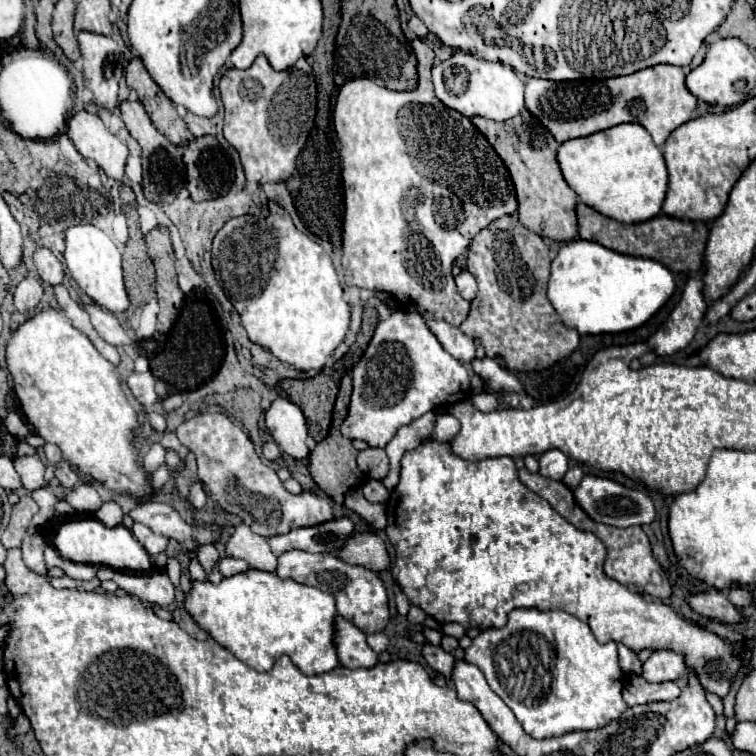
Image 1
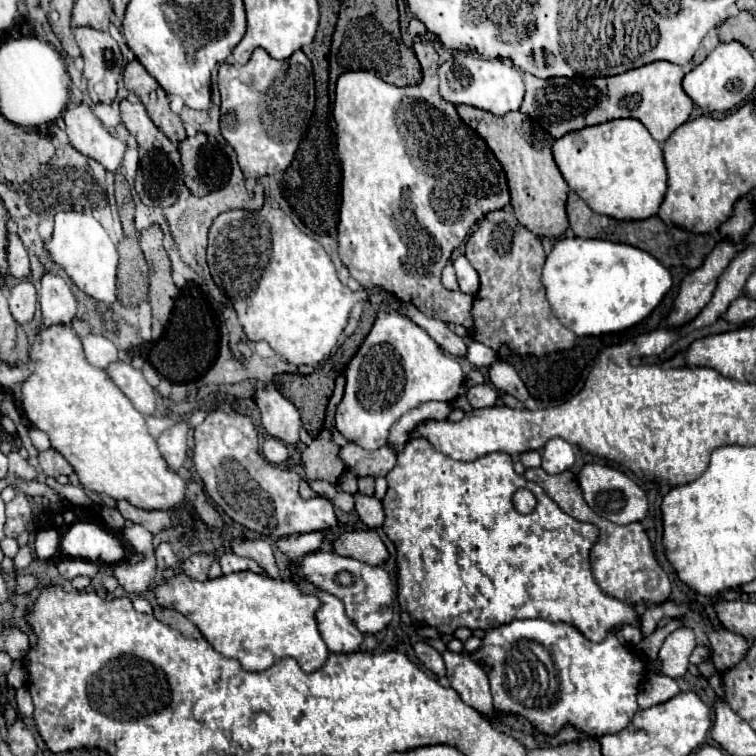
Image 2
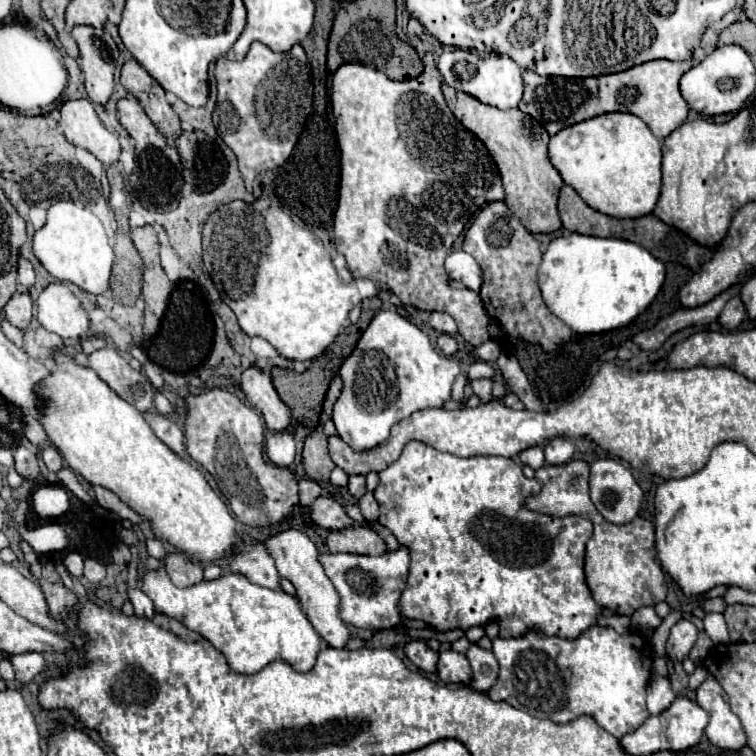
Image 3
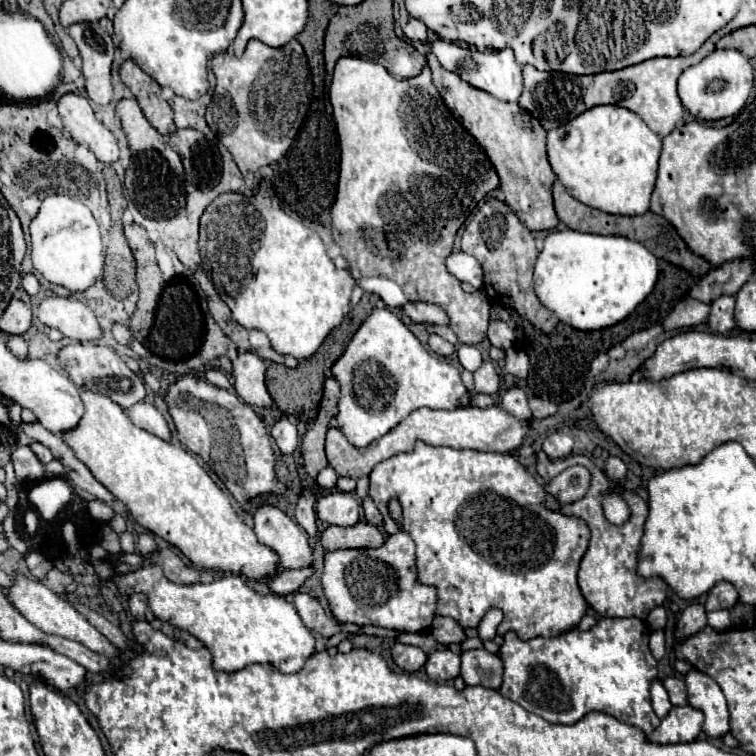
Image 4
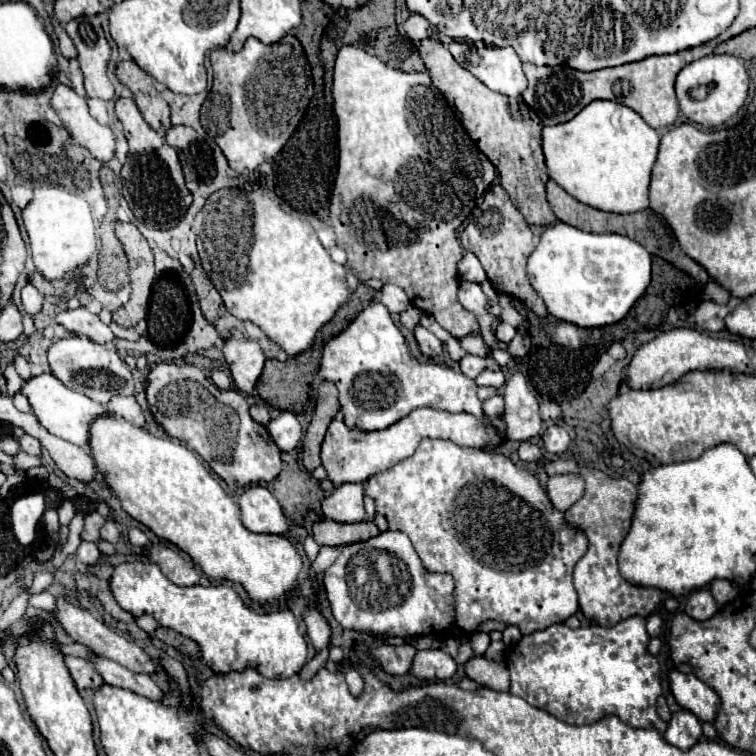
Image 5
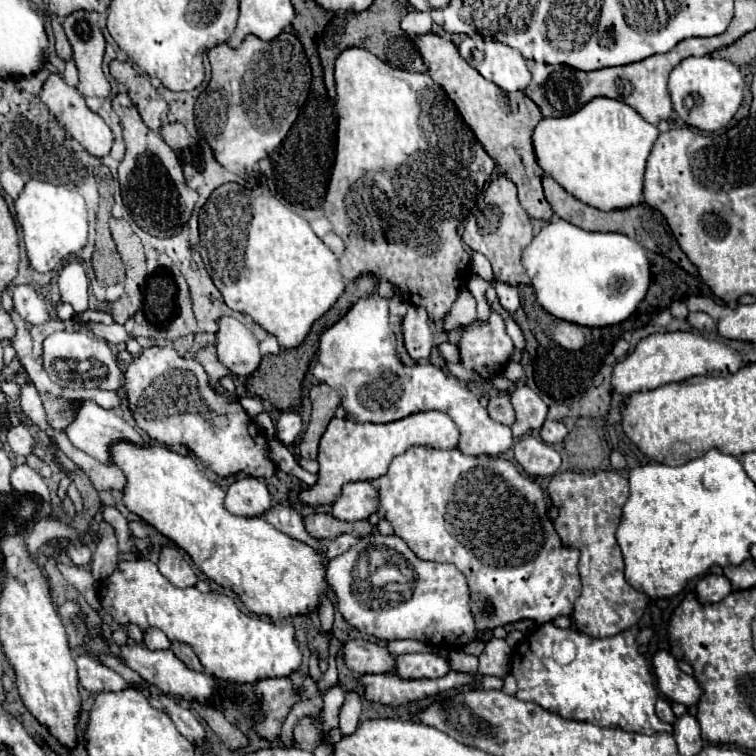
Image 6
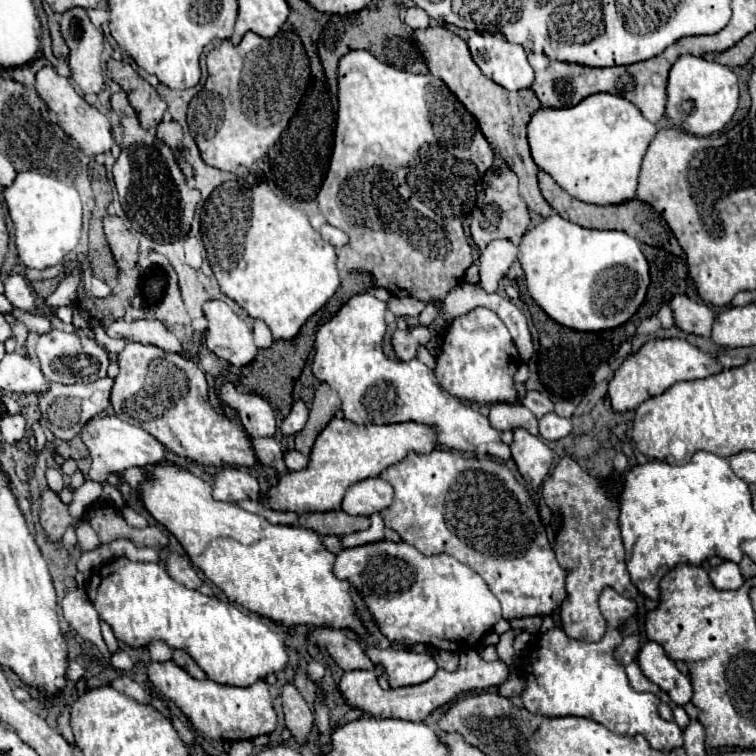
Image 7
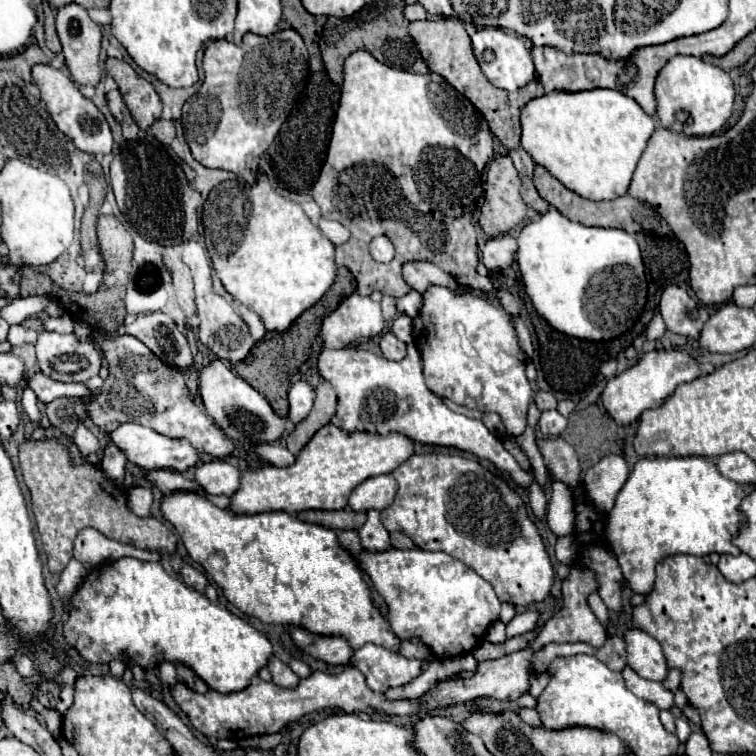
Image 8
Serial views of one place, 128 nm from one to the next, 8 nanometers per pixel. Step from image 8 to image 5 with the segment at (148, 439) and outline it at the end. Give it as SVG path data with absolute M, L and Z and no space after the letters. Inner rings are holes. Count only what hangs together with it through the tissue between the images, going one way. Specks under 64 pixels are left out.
M40 374L40 376L34 376L30 378L28 382L24 382L22 386L22 394L30 400L30 406L38 418L38 422L54 436L58 438L64 438L76 446L82 446L82 448L88 448L90 444L90 424L98 418L98 416L104 416L108 414L108 410L90 400L88 396L80 394L80 392L74 392L72 388L66 388L58 378L54 378L52 374Z

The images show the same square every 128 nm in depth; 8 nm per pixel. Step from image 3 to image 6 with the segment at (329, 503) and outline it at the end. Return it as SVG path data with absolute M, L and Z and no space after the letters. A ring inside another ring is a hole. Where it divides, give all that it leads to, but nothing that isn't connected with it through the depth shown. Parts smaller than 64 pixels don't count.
M350 482L342 496L332 504L332 516L338 520L366 520L378 508L378 490L372 482Z

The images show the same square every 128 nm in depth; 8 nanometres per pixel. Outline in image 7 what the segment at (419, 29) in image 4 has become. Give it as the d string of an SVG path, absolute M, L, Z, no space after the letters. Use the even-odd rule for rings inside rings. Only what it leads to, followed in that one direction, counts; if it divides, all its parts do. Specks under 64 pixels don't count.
M414 6L414 8L408 8L408 10L406 10L404 22L406 22L412 30L428 28L428 26L430 26L430 18L428 18L428 14L426 14L422 8L418 8L418 6Z

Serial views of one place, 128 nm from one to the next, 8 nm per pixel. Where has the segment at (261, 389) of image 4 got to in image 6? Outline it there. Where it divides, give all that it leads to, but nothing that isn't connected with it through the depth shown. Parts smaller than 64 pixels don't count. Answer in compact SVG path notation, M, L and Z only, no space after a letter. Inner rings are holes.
M222 316L218 320L216 352L220 362L236 376L252 374L262 360L256 336L232 316Z

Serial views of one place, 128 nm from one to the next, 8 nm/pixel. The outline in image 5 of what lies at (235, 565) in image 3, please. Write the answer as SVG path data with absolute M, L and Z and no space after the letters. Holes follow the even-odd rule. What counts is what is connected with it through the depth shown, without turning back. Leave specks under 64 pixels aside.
M322 546L316 562L312 564L312 570L316 574L322 574L338 558L338 554L340 554L340 546Z

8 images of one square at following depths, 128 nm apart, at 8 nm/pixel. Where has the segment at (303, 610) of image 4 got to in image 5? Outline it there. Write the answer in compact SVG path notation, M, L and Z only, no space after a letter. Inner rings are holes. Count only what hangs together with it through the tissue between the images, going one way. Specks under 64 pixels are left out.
M310 608L304 616L304 624L306 624L306 634L308 634L314 650L316 652L324 650L328 646L328 640L330 640L330 626L324 620L322 612L318 608Z

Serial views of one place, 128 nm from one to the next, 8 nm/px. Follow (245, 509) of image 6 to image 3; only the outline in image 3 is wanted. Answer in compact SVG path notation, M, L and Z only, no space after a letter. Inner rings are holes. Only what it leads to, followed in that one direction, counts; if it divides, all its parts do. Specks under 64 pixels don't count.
M286 528L286 530L278 532L278 534L270 534L264 540L264 546L270 552L270 556L274 558L280 576L288 578L296 586L296 594L298 594L298 600L302 604L302 610L306 612L306 616L312 622L312 626L316 628L316 632L332 648L344 648L346 642L350 640L350 632L348 632L346 624L340 620L340 616L338 616L338 602L340 600L338 600L338 594L336 594L332 582L324 574L322 564L318 562L318 550L316 550L314 542L302 530Z

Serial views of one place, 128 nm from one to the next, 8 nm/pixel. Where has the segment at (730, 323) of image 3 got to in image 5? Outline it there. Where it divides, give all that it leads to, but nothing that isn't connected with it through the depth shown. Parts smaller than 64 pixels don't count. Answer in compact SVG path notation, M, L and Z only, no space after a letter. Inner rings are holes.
M731 297L730 302L726 306L720 306L712 300L704 300L698 310L694 312L694 320L696 320L696 326L702 328L702 330L708 330L708 332L720 332L724 330L724 316L730 314L734 308L741 302L741 299Z

